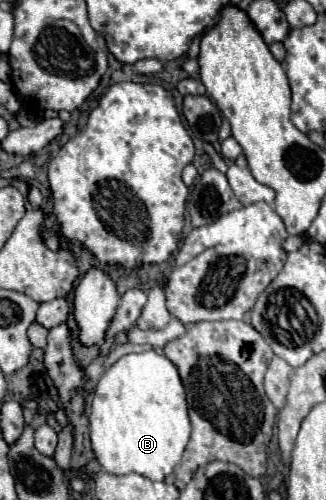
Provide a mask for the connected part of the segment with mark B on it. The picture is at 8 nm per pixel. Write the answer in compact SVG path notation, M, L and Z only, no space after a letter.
M155 350L127 354L119 358L109 370L105 370L101 380L97 382L89 414L89 436L93 454L105 472L119 476L137 472L155 482L165 480L179 464L183 450L189 442L189 434L191 424L187 416L185 390L175 364L167 356L161 356Z

